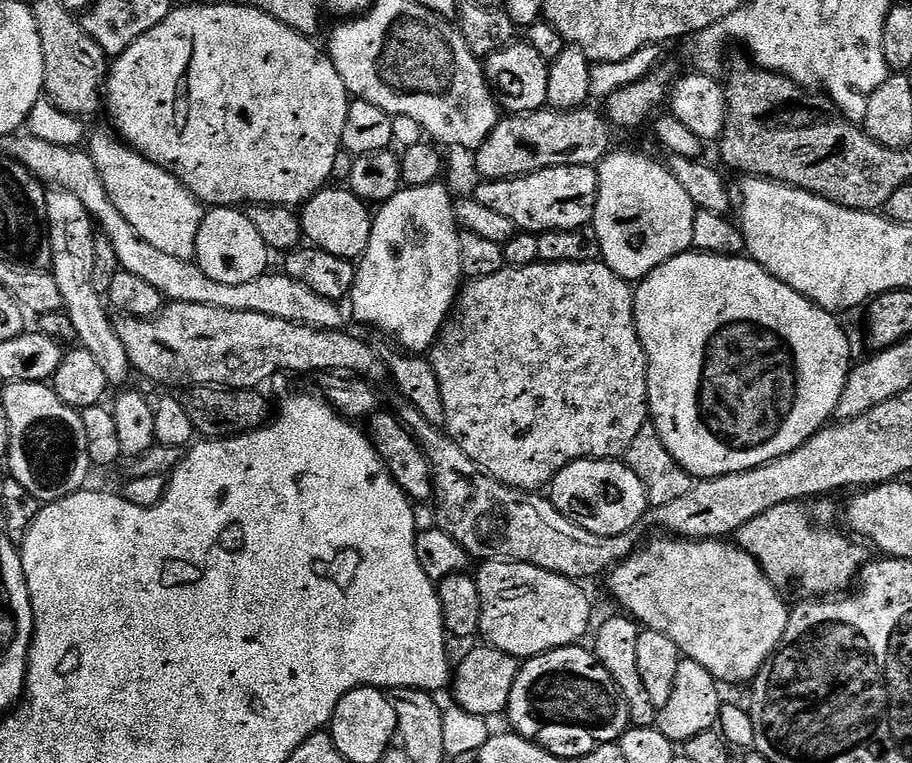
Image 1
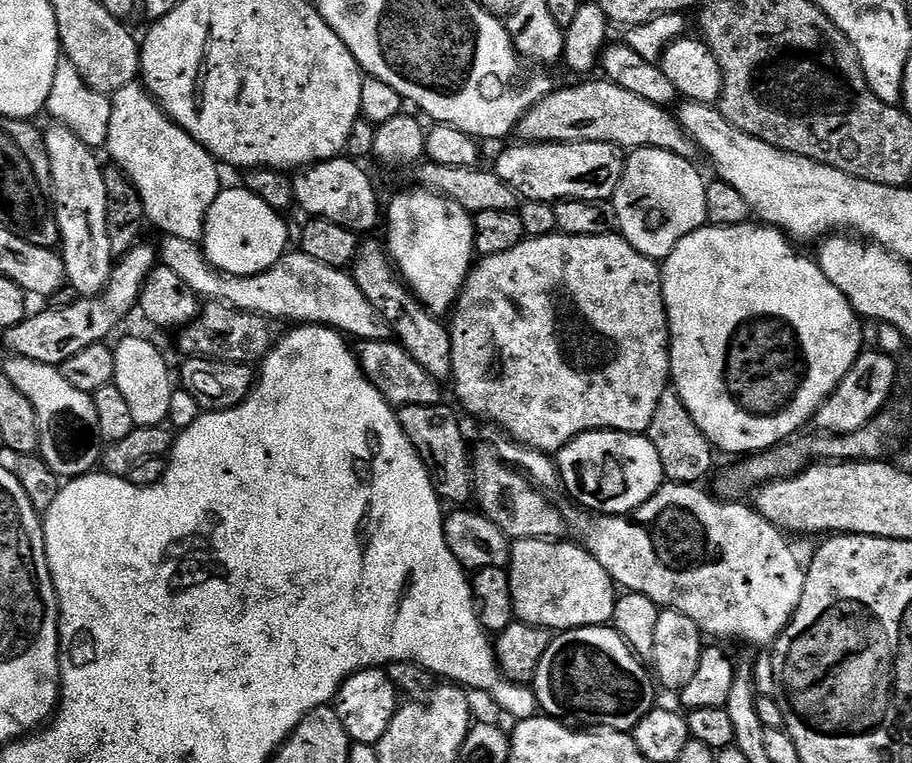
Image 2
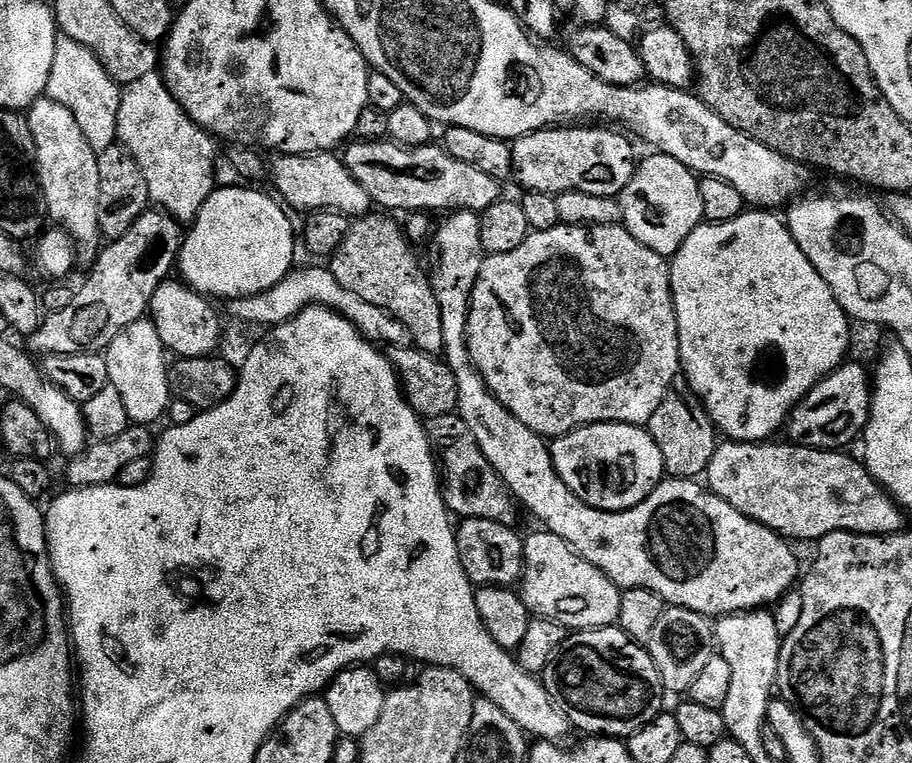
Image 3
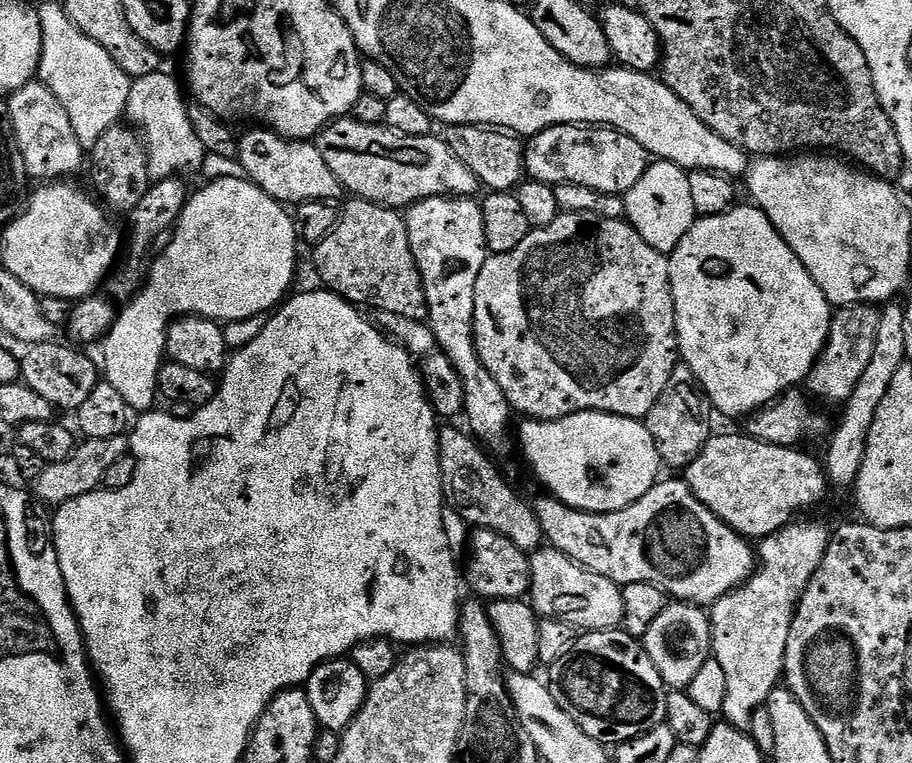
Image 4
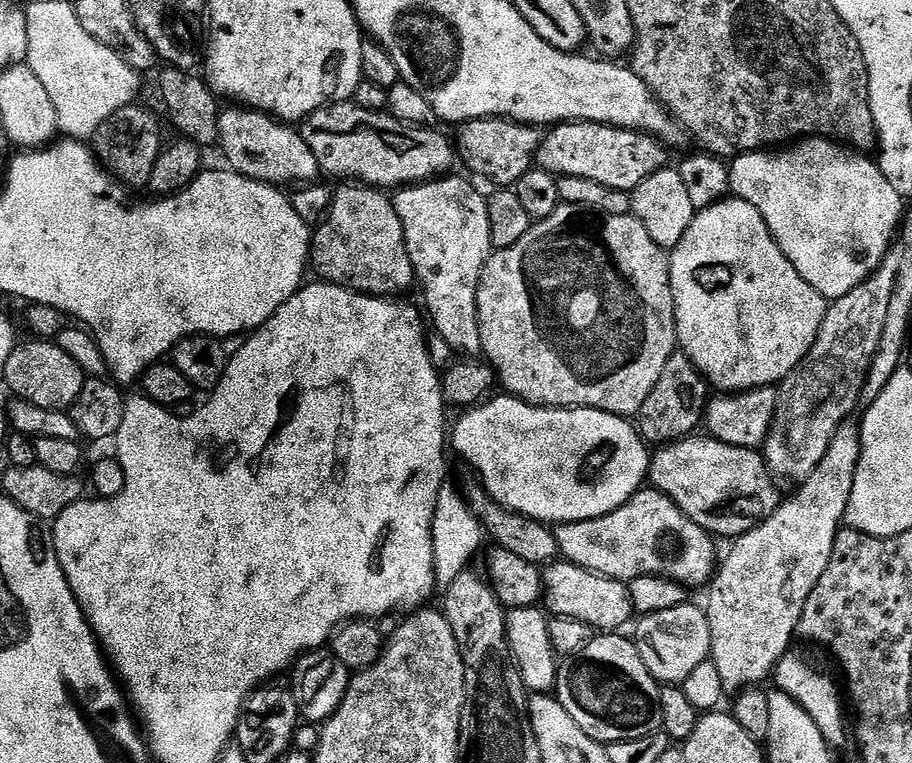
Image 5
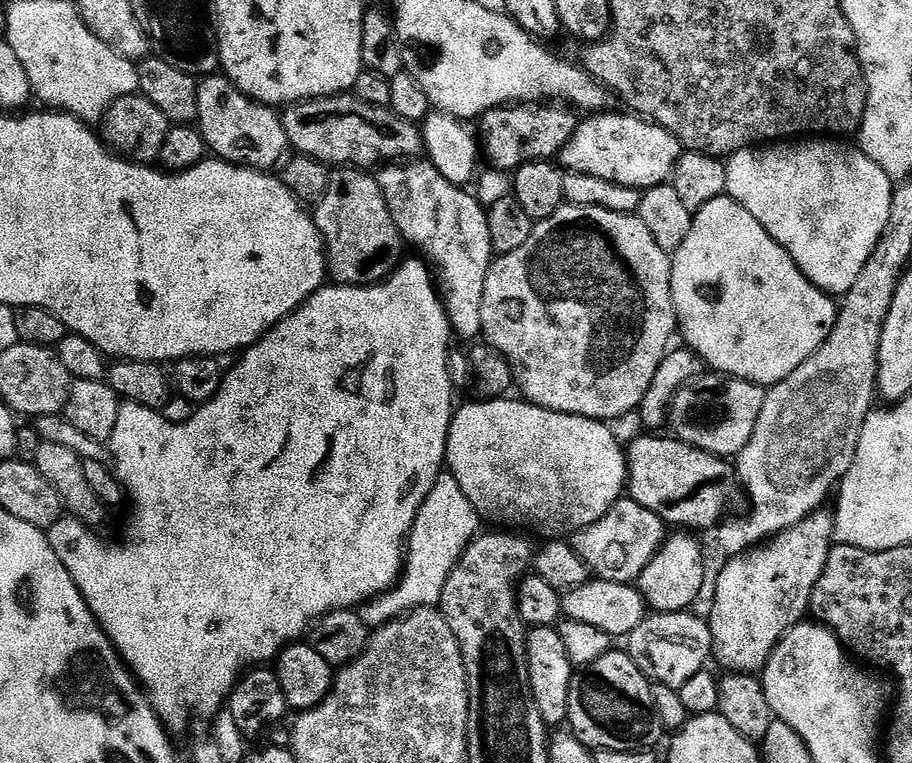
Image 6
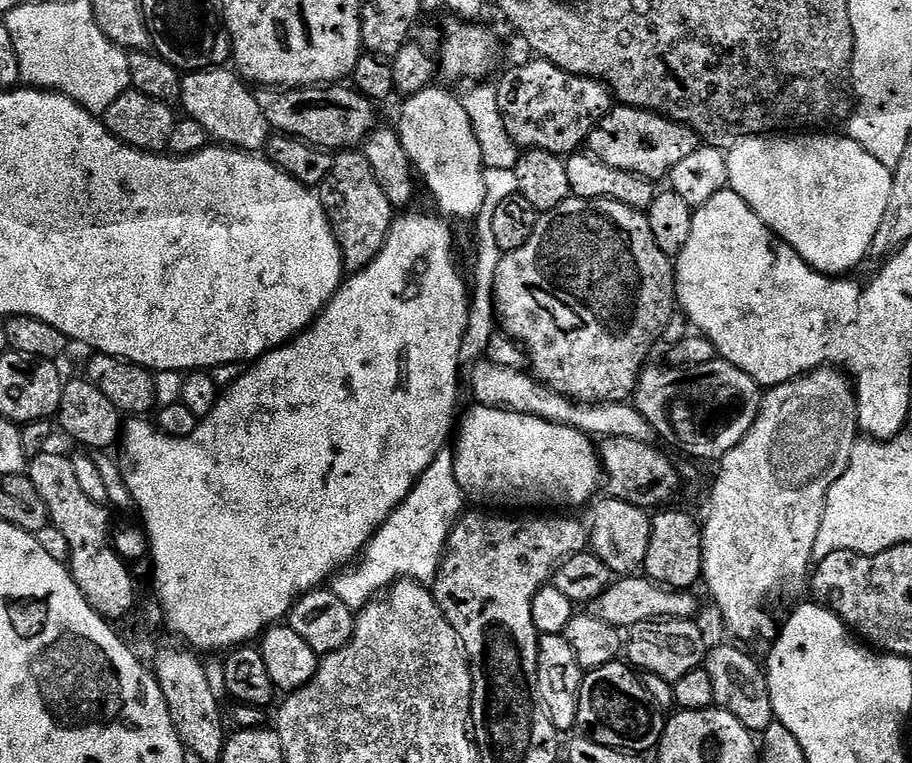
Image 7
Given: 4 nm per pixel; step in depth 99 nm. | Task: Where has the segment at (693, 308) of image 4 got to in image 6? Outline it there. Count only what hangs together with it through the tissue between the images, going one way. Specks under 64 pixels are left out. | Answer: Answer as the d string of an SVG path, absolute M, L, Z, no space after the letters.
M727 194L706 202L706 206L702 206L693 215L690 234L686 234L686 242L682 242L682 246L678 246L678 250L672 256L672 301L676 307L679 335L681 337L684 335L683 343L691 348L707 367L709 364L714 371L721 372L721 377L745 380L761 386L771 386L782 382L790 374L794 374L794 370L798 370L798 366L802 366L802 362L806 362L810 354L819 350L834 326L838 311L837 301L829 293L811 284L802 274L802 270L798 270L794 258L790 258L786 249L778 246L778 242L774 242L774 238L766 234L758 218L754 218L750 210L738 206L738 202L734 202Z

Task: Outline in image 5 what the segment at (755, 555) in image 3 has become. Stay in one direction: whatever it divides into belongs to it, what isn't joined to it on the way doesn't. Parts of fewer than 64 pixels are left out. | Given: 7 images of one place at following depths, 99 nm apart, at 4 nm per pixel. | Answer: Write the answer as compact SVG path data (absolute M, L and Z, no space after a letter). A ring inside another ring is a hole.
M449 174L443 178L437 178L434 180L427 181L423 184L409 184L397 191L395 195L392 196L392 205L394 206L394 210L398 214L398 222L402 222L402 230L404 231L404 237L406 238L406 250L410 254L410 262L414 266L414 270L416 271L416 279L418 281L418 288L421 288L424 291L424 304L423 307L426 309L428 307L428 312L432 315L432 324L434 327L435 335L441 336L442 338L446 338L447 344L450 346L450 350L454 353L457 357L460 358L476 358L481 355L482 352L482 338L480 337L480 315L478 314L478 286L480 285L480 279L482 278L482 270L486 266L486 262L491 258L493 254L493 246L492 246L492 239L490 238L490 214L488 213L488 202L485 196L485 193L480 193L478 189L475 188L474 185L471 184L473 181L471 179L463 180L462 177L456 176L457 174ZM641 490L632 497L632 501L623 504L618 510L602 518L583 520L573 524L557 524L554 528L556 541L560 547L560 556L569 564L577 564L600 576L609 576L612 580L629 582L643 576L661 576L683 586L690 584L707 585L717 567L716 544L712 533L698 526L666 494L655 490Z

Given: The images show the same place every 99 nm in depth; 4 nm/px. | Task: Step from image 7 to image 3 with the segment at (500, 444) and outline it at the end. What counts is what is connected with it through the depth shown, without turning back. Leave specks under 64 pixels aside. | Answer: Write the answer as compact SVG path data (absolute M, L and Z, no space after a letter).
M585 424L582 428L575 428L574 431L567 432L565 436L553 439L550 447L552 450L552 464L558 470L562 482L566 482L566 486L570 486L573 494L578 498L582 498L584 504L588 504L591 508L597 508L603 512L625 512L634 506L638 506L662 483L666 476L664 463L662 462L662 450L658 450L654 438L648 431L635 424Z

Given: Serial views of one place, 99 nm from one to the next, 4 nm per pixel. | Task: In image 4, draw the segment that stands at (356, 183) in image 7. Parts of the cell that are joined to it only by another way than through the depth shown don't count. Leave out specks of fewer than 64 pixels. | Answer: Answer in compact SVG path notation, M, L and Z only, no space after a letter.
M352 198L349 201L349 204L342 208L340 221L334 226L332 233L322 243L315 245L316 272L324 283L321 285L327 291L337 292L351 304L363 306L365 309L376 308L377 313L402 314L402 318L427 321L426 290L410 248L410 238L403 215L397 209L386 208L369 200Z

